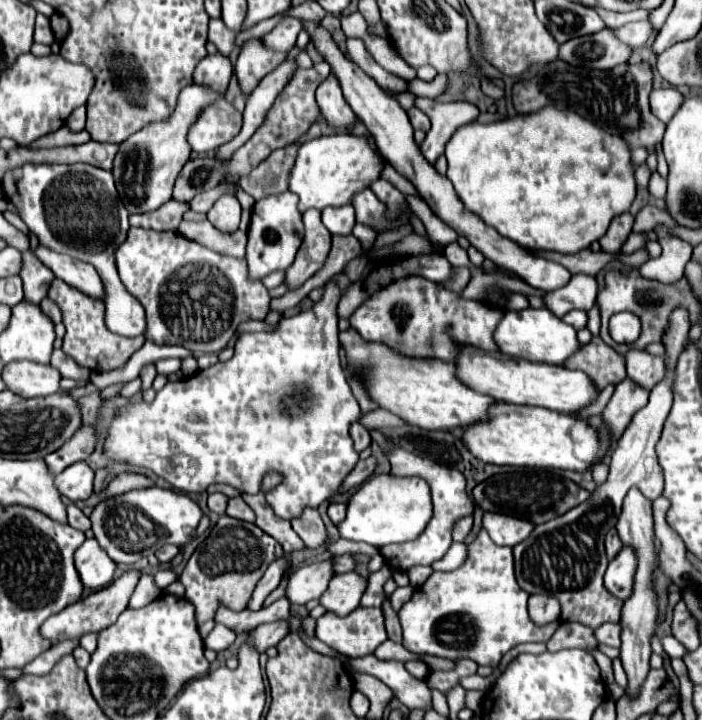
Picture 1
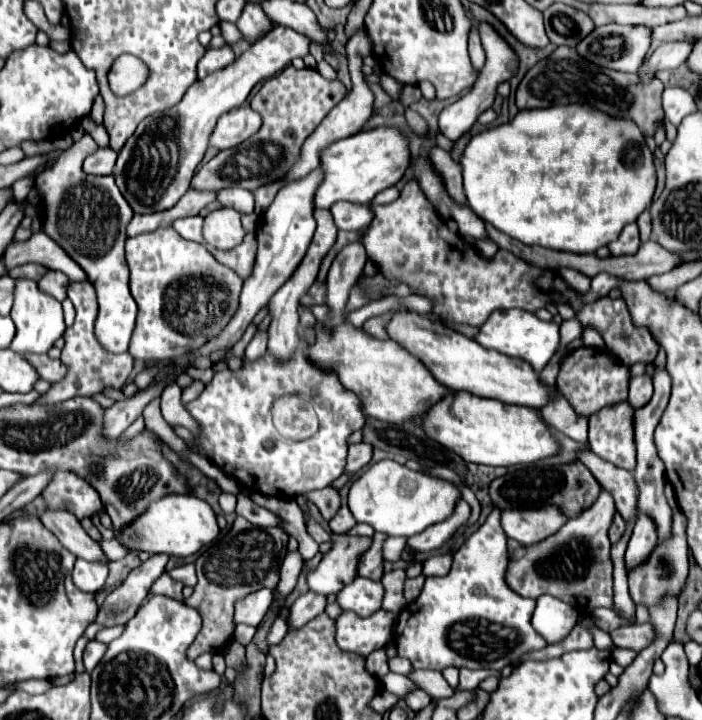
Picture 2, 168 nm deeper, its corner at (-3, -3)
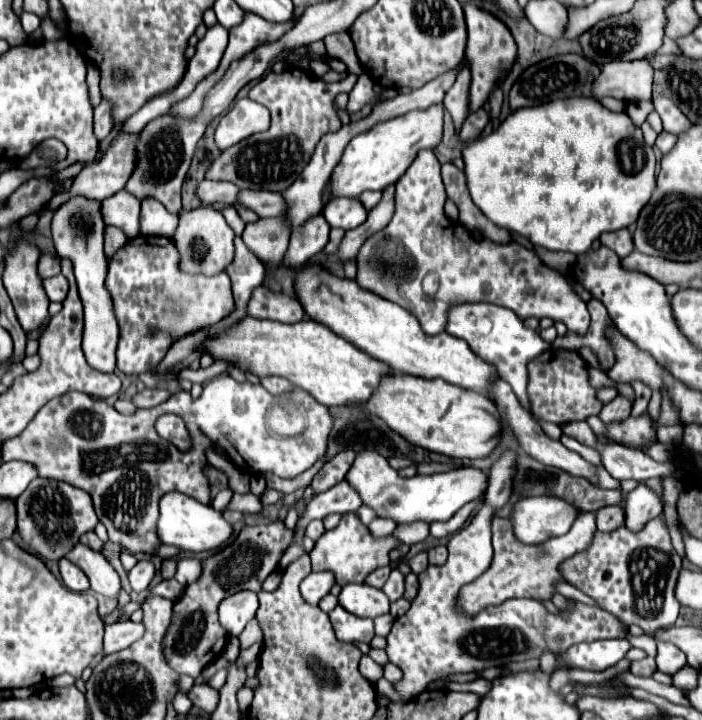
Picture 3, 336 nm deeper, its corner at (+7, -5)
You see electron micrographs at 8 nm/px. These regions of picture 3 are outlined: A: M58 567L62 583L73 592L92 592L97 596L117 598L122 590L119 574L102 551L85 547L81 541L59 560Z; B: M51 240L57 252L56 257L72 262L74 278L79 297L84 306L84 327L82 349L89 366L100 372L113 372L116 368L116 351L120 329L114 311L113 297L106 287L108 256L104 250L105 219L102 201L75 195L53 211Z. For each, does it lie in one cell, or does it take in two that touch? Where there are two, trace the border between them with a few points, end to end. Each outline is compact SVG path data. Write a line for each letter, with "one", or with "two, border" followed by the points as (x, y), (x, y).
A: two, border (64, 558), (72, 561), (86, 576), (89, 580), (90, 591)
B: one

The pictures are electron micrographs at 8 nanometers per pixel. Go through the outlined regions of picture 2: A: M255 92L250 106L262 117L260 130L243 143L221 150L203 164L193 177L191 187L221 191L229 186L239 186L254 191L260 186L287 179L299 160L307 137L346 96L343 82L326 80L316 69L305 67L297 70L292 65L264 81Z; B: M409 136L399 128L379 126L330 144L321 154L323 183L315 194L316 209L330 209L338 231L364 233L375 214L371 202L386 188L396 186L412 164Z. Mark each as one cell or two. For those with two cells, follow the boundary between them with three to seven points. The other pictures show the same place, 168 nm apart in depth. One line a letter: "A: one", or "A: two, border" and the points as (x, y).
A: one
B: two, border (370, 205), (340, 200), (336, 201), (330, 208)

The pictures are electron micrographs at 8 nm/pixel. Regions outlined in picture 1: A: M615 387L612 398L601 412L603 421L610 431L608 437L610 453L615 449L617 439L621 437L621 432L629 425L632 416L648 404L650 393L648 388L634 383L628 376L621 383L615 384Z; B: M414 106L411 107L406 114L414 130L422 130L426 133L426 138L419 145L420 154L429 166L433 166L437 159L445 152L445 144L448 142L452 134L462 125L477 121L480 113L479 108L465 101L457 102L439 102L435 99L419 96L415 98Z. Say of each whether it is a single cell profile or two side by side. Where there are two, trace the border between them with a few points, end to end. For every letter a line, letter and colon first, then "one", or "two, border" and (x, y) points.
A: one
B: two, border (414, 105), (427, 116), (431, 123), (430, 128), (425, 132)

